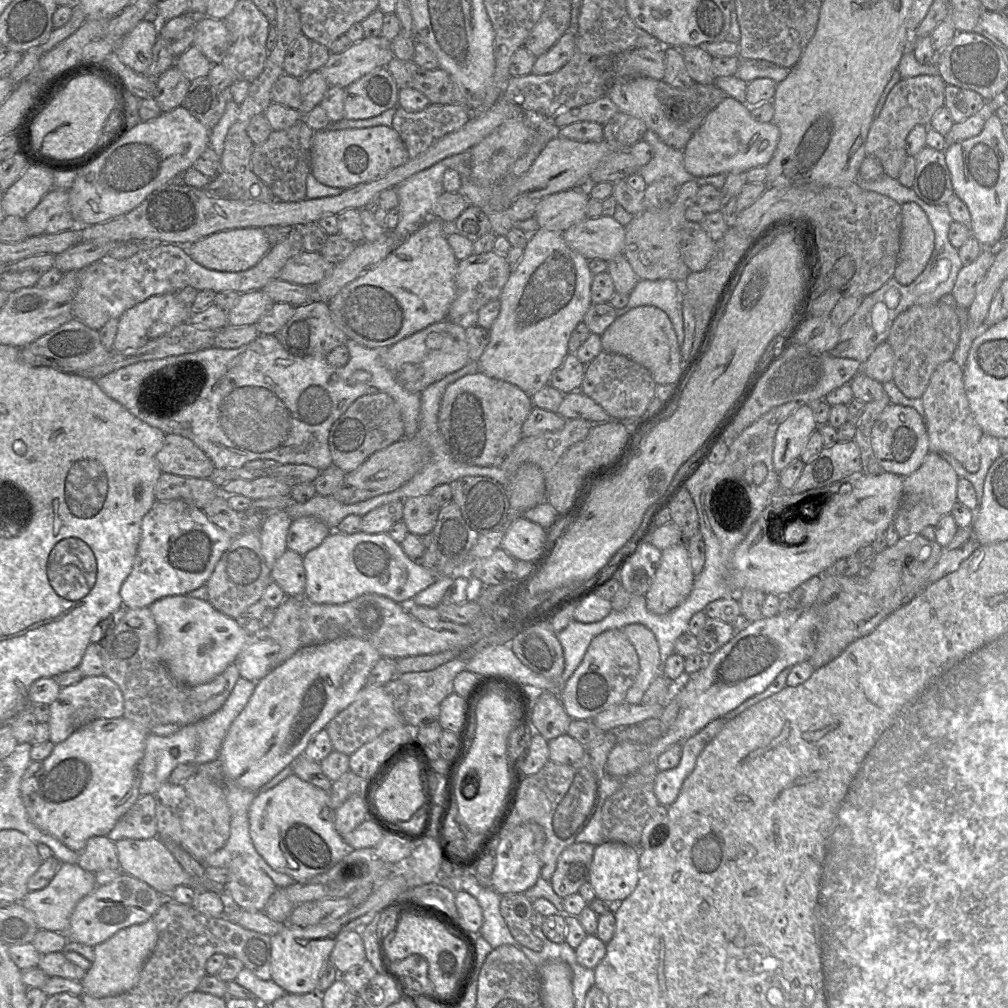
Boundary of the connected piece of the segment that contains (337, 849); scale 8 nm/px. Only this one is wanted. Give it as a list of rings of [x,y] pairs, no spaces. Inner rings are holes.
[[[290,774],[273,788],[260,792],[252,801],[249,831],[257,852],[277,872],[306,883],[323,874],[354,849],[335,829],[335,809],[329,792]]]

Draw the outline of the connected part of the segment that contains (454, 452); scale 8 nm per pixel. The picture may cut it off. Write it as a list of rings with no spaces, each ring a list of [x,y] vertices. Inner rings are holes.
[[[467,374],[447,386],[438,425],[451,457],[468,466],[497,466],[522,439],[522,425],[534,405],[519,387],[485,375]]]

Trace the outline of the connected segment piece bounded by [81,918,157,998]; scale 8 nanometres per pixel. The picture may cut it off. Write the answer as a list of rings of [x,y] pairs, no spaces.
[[[153,918],[116,932],[109,939],[93,946],[94,961],[81,980],[83,994],[101,998],[115,996],[132,989],[138,982],[144,963],[157,942],[157,929]]]

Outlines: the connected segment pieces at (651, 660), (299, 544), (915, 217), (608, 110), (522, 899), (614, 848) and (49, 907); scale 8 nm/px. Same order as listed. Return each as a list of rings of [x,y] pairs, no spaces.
[[[634,623],[621,629],[634,646],[640,669],[633,685],[628,689],[624,702],[640,704],[652,680],[659,675],[660,652],[654,633],[646,626]]]
[[[305,516],[292,521],[287,534],[287,549],[304,556],[318,547],[332,530],[321,520]]]
[[[914,202],[904,203],[898,262],[893,277],[902,285],[913,283],[928,265],[934,248],[935,233],[928,216]]]
[[[604,95],[592,103],[561,111],[552,119],[558,128],[576,122],[596,122],[604,126],[618,111],[618,107]]]
[[[507,893],[501,896],[500,912],[518,943],[535,952],[542,950],[542,941],[532,933],[532,900],[524,893]]]
[[[604,841],[595,846],[589,879],[596,897],[605,901],[624,900],[639,879],[637,846]]]
[[[61,863],[51,882],[40,890],[29,891],[21,903],[34,913],[39,929],[67,934],[75,906],[96,887],[94,873],[82,869],[78,864]]]

